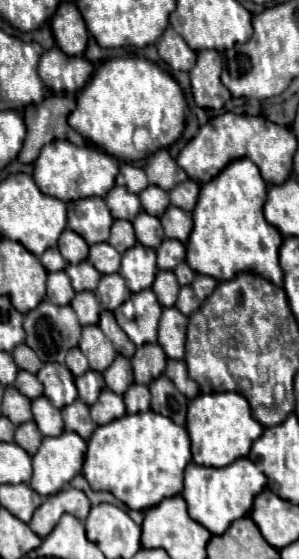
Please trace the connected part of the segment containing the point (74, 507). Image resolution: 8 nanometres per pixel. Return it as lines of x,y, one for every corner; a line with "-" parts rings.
65,487
55,495
49,495
41,507
33,513
33,519
29,523
29,527
39,535
39,537
47,537
53,527
57,525
59,517
63,513
71,513
77,519
85,519
87,513
91,509
91,503
87,499
87,495
75,487

